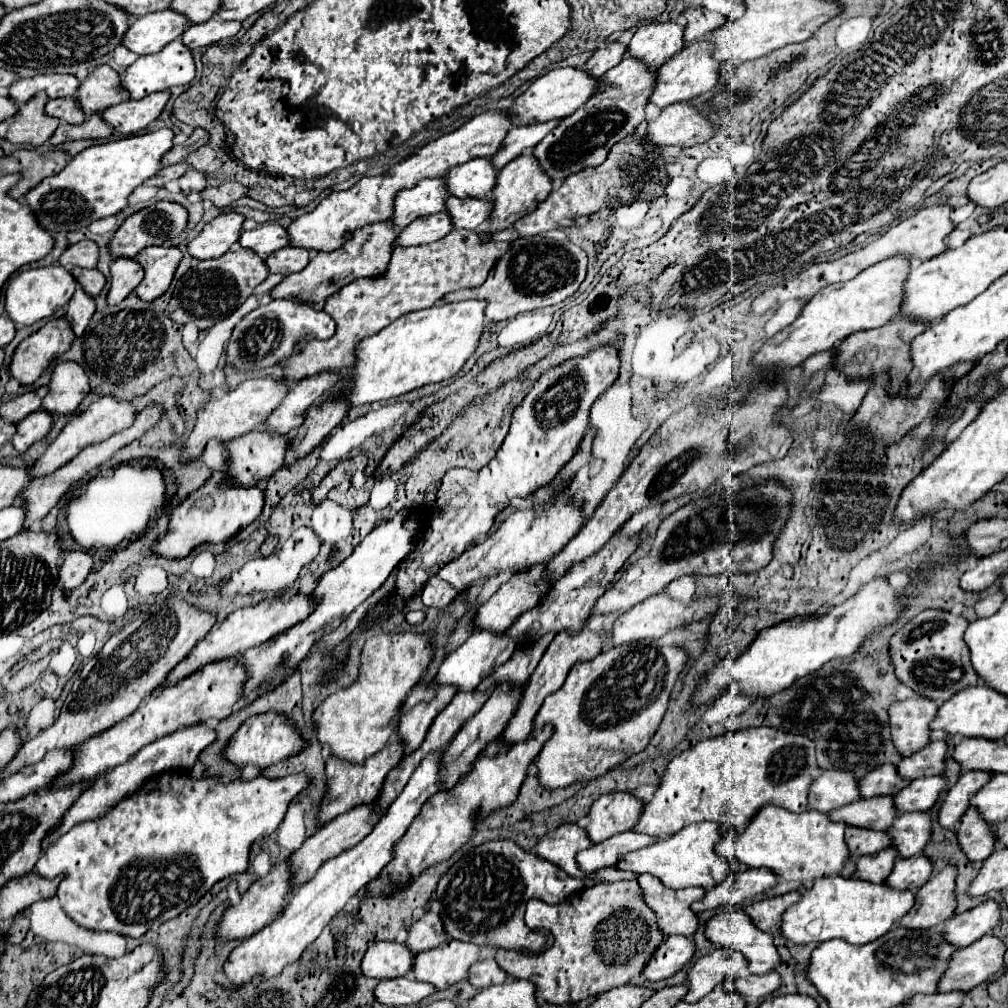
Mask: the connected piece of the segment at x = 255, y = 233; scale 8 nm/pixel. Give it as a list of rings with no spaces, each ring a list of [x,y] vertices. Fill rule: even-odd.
[[[263,224],[253,230],[245,230],[239,238],[243,248],[253,248],[261,258],[269,256],[275,250],[289,246],[289,232],[281,224]]]

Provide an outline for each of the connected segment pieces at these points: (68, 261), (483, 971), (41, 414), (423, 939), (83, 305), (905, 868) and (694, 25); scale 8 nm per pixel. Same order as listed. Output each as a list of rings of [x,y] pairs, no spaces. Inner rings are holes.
[[[81,240],[69,246],[59,258],[59,264],[67,268],[73,268],[73,266],[97,268],[97,262],[99,262],[99,246],[93,240]]]
[[[481,960],[481,962],[471,966],[467,980],[475,988],[485,988],[485,986],[501,984],[501,982],[509,980],[509,976],[507,976],[507,972],[499,964],[495,964],[495,960]]]
[[[37,410],[17,424],[17,432],[15,432],[11,444],[15,446],[17,452],[23,454],[33,442],[43,440],[49,434],[51,426],[53,426],[53,414],[49,414],[45,410]]]
[[[427,912],[421,920],[413,922],[405,944],[417,954],[417,952],[431,950],[431,948],[443,944],[447,938],[449,938],[449,934],[445,932],[445,926],[441,924],[441,916],[435,912]]]
[[[77,286],[75,294],[73,294],[71,302],[69,302],[67,314],[65,314],[65,318],[73,326],[75,336],[81,336],[85,332],[85,328],[87,328],[93,314],[95,314],[95,298],[85,296],[85,290],[81,286]]]
[[[917,854],[911,858],[899,858],[895,862],[893,872],[889,874],[887,882],[893,888],[921,888],[933,874],[933,862],[925,854]]]
[[[707,8],[685,10],[683,16],[687,18],[687,26],[685,26],[685,42],[695,42],[695,40],[707,36],[709,32],[721,28],[721,24],[725,24],[725,18],[723,18],[721,14],[709,12]]]

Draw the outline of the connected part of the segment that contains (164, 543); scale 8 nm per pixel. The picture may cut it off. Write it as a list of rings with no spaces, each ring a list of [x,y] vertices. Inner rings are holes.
[[[213,472],[207,482],[191,492],[171,514],[169,530],[161,536],[153,552],[165,558],[183,558],[187,556],[197,544],[205,542],[227,542],[235,536],[241,528],[255,522],[263,510],[265,494],[259,486],[255,488],[237,488],[237,484],[225,484],[225,472]]]

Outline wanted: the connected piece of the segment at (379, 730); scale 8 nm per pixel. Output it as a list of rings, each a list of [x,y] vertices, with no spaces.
[[[391,632],[371,636],[361,654],[359,678],[345,690],[327,696],[313,712],[317,740],[331,748],[339,760],[363,764],[369,756],[383,750],[397,728],[397,710],[407,692],[417,684],[419,676],[431,660],[425,636],[415,632]]]

